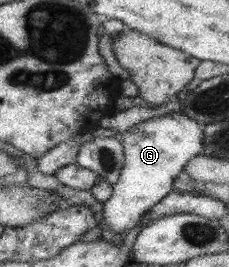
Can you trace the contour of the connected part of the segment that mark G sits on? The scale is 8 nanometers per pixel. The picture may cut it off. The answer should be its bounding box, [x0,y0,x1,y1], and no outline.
[103,112,205,235]

